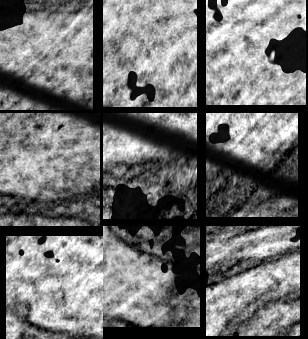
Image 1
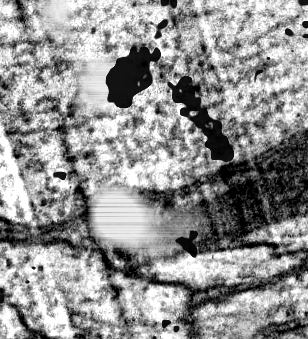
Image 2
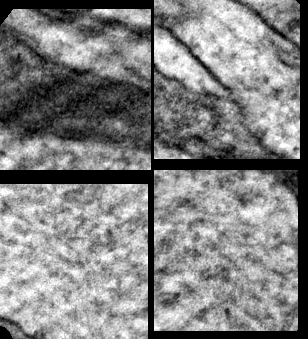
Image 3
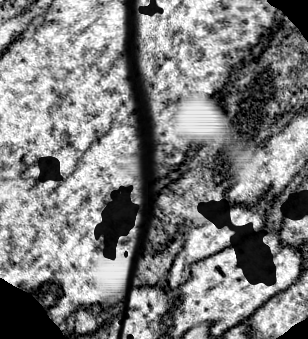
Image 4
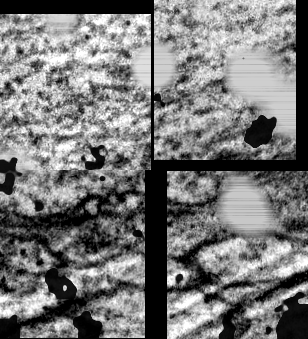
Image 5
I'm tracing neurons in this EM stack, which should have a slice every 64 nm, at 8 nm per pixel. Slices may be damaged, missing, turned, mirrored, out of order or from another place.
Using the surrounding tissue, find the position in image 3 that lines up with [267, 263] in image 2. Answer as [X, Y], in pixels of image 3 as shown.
[108, 37]

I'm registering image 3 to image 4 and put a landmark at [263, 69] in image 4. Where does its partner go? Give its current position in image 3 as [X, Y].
[19, 105]

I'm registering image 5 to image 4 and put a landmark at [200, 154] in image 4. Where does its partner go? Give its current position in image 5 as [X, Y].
[214, 205]

